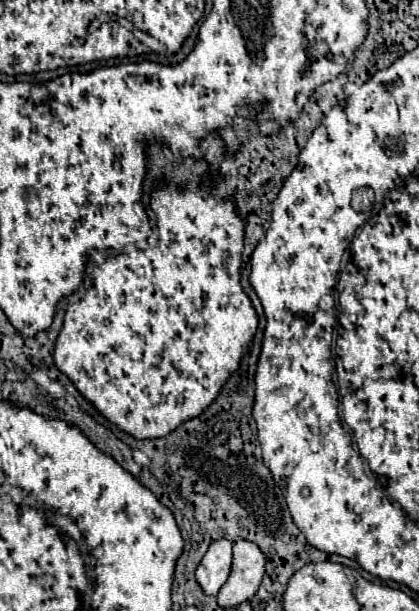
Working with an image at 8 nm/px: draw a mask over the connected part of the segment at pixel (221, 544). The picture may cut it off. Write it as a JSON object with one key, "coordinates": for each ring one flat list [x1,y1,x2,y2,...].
{"coordinates":[[213,541,197,567,197,583,205,595,217,595,231,571,231,541]]}

